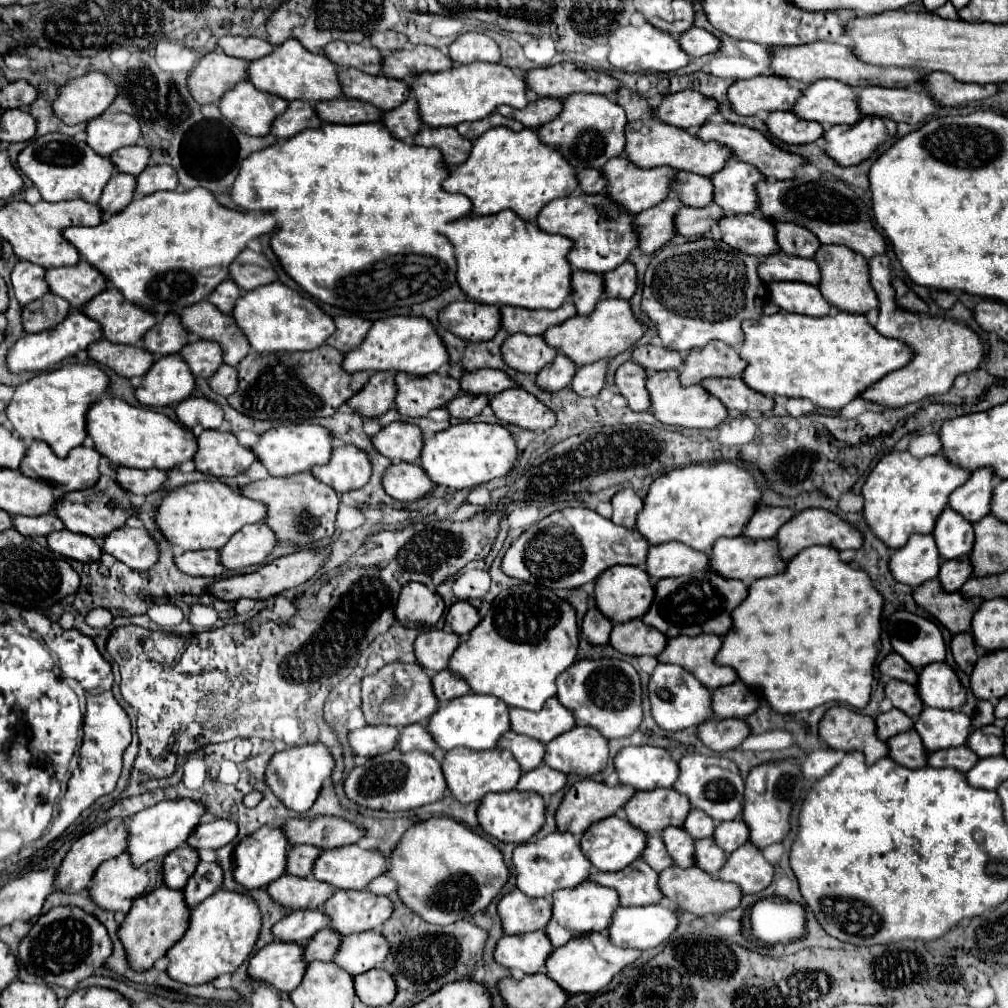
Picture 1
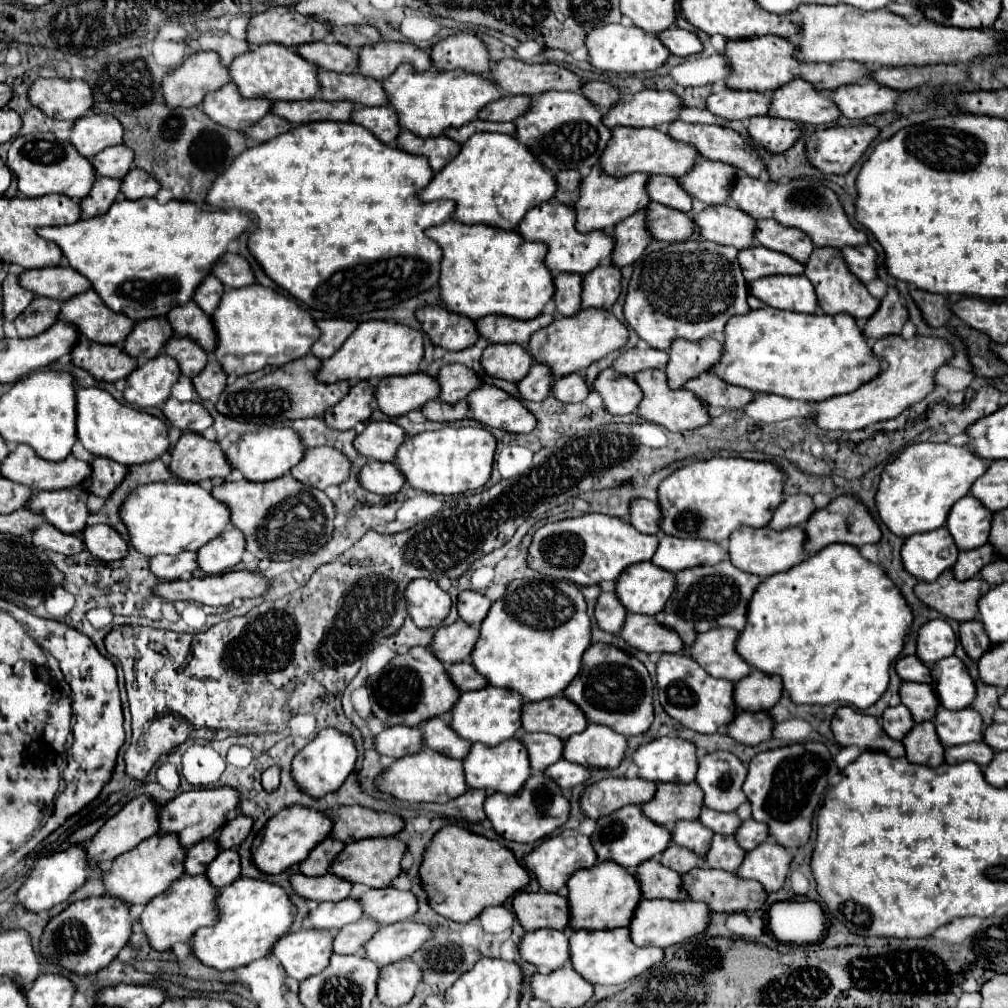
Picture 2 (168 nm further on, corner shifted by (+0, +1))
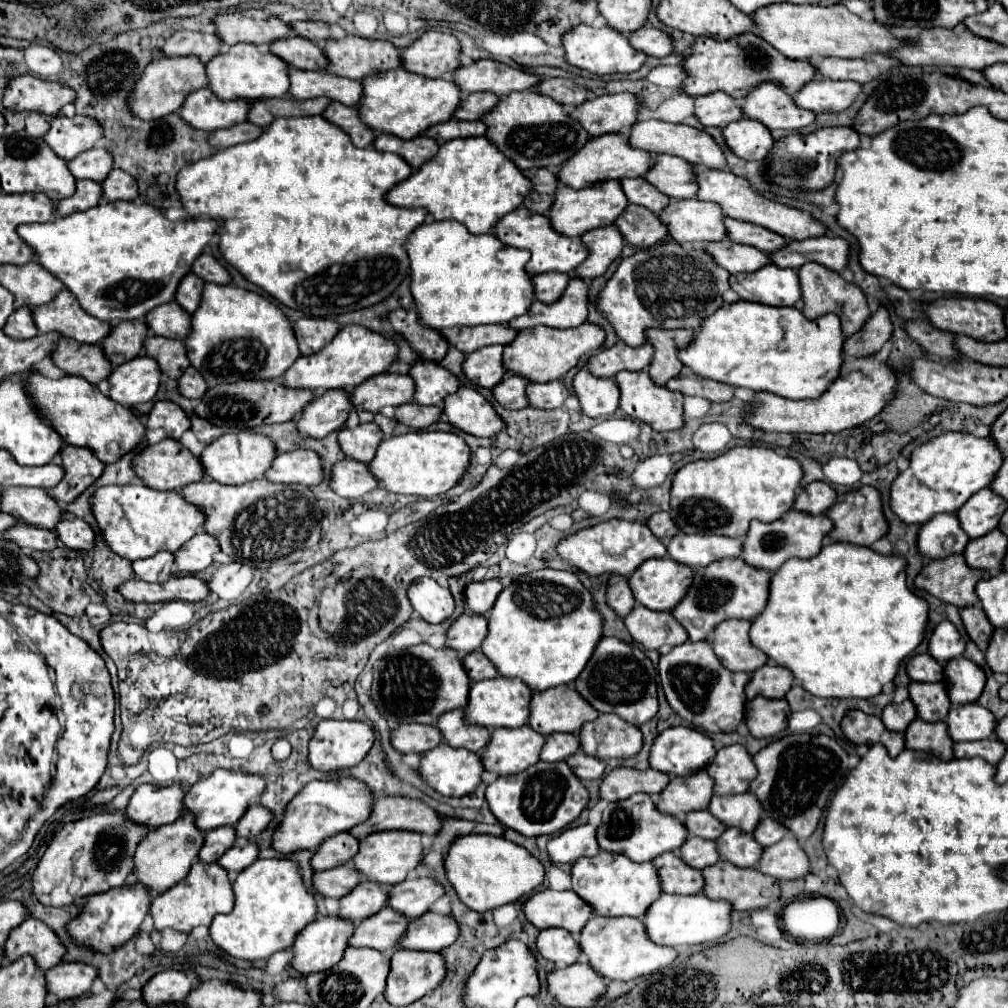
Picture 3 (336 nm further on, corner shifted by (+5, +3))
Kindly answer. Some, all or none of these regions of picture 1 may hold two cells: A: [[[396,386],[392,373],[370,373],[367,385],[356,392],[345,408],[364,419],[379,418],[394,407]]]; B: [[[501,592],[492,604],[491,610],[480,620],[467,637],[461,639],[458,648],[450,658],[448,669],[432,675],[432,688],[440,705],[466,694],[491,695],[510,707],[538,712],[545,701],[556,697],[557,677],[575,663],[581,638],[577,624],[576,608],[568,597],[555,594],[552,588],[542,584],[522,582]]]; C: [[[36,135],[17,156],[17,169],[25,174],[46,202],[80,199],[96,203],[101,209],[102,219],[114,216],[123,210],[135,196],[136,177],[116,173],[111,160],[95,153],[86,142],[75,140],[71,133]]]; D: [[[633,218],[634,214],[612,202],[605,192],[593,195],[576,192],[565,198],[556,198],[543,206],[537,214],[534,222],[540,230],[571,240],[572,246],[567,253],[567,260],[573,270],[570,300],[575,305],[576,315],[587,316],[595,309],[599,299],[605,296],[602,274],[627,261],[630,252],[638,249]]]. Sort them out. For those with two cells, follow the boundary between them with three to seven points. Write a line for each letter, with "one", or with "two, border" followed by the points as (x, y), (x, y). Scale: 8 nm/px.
A: one
B: two, border (447, 669), (459, 675), (466, 682), (471, 692)
C: two, border (115, 173), (106, 181), (97, 202)
D: two, border (573, 270), (575, 268), (582, 269), (601, 275)

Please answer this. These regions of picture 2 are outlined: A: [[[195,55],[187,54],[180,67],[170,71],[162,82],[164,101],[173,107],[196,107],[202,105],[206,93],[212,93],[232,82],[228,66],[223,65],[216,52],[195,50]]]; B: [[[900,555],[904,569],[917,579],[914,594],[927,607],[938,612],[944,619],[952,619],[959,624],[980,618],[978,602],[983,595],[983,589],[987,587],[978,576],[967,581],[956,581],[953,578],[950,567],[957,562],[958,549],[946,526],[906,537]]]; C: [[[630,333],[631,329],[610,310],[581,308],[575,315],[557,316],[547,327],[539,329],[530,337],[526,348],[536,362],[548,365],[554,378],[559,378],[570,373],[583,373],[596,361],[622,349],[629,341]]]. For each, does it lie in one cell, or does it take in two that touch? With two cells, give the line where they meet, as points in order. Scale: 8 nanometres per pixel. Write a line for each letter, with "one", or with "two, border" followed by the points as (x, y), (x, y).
A: one
B: two, border (949, 570), (946, 569), (935, 580), (930, 582), (918, 582)
C: one

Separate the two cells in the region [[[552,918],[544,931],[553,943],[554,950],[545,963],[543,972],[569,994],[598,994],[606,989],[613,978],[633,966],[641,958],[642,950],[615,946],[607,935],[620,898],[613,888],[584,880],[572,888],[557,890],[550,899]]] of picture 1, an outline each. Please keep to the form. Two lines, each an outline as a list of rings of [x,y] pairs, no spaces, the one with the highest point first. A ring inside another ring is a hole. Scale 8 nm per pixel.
[[[588,879],[572,888],[557,890],[552,894],[550,901],[552,903],[552,918],[544,931],[554,947],[564,946],[573,937],[591,932],[607,931],[615,911],[620,908],[620,898],[615,889]]]
[[[606,931],[591,932],[571,938],[564,946],[554,947],[551,957],[545,963],[543,972],[569,994],[598,994],[606,989],[613,978],[633,966],[641,958],[642,950],[615,946]]]

